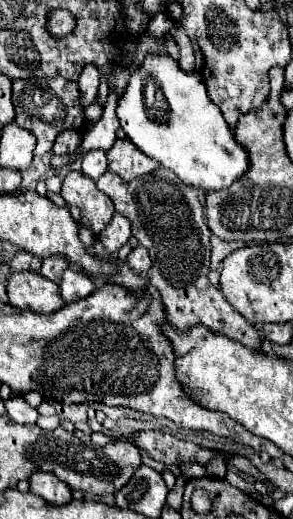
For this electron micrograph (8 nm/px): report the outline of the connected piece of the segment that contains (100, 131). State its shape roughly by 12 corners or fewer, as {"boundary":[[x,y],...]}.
{"boundary":[[109,94],[101,120],[71,153],[71,163],[91,148],[109,150],[121,128]]}

